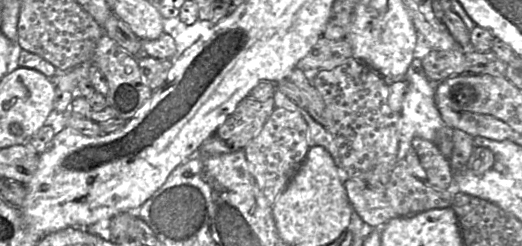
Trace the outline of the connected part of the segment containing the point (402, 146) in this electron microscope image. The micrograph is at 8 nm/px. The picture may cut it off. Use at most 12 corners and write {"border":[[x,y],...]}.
{"border":[[415,57],[403,80],[407,91],[398,122],[402,161],[419,137],[435,144],[447,126],[435,84]]}

